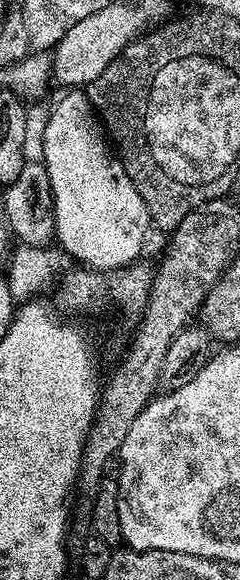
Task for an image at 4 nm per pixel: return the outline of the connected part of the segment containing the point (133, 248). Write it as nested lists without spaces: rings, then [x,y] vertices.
[[[69,90],[57,104],[54,103],[44,131],[42,162],[48,171],[50,190],[53,193],[54,230],[59,248],[71,259],[87,268],[109,272],[133,264],[146,241],[152,222],[147,204],[141,198],[121,159],[111,156],[105,128],[101,118],[83,90]]]

